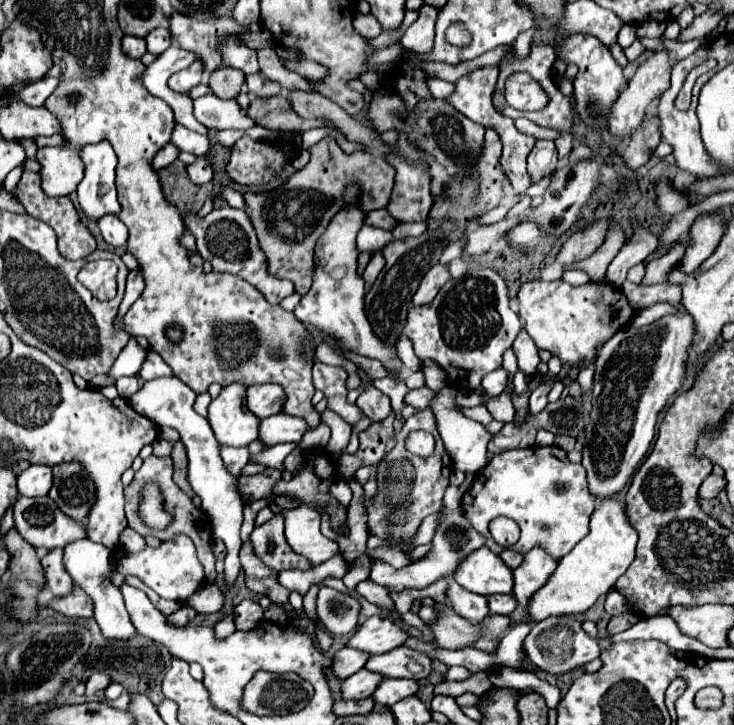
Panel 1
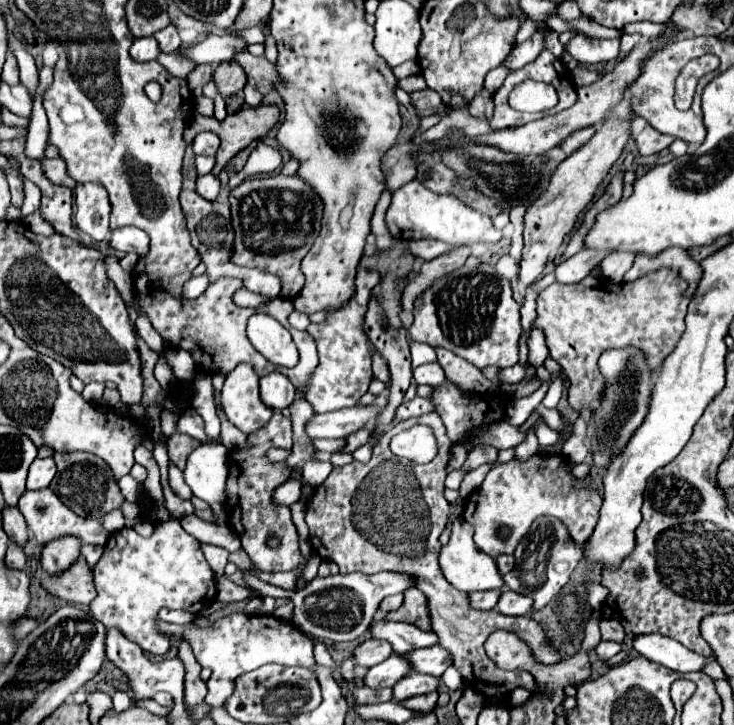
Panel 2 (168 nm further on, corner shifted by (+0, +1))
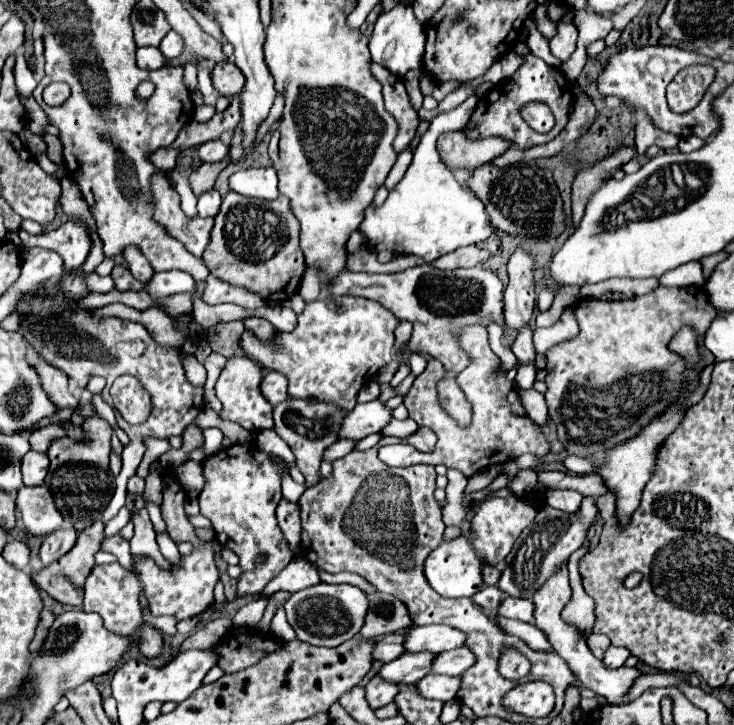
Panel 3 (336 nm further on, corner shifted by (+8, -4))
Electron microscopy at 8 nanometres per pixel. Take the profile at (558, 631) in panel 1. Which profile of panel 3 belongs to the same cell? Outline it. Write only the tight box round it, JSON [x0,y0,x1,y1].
[603,646,629,668]

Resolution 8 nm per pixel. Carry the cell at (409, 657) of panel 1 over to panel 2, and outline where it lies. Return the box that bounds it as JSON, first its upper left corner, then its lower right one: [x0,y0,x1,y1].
[403,645,453,677]

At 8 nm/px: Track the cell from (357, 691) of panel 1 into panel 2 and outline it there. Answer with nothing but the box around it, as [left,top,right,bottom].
[365,653,411,689]

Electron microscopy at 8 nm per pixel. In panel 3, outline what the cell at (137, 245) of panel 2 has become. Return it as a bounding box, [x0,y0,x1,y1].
[123,246,153,282]

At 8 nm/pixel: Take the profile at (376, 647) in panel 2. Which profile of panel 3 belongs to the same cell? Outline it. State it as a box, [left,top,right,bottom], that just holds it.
[371,634,403,662]

